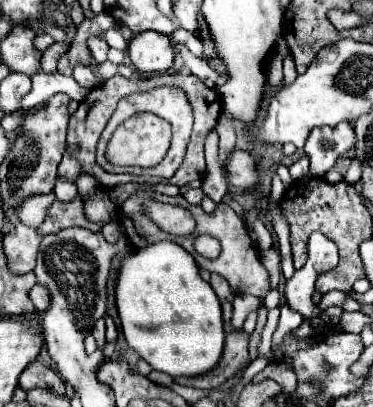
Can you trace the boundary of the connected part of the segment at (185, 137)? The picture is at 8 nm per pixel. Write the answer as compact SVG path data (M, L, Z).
M154 88L150 92L144 92L144 94L130 94L126 98L122 98L118 102L118 108L114 112L114 116L110 118L106 130L102 132L102 138L98 142L98 164L106 170L106 172L114 172L114 174L120 174L120 172L128 172L130 168L128 166L114 166L106 160L106 146L108 146L108 140L112 136L112 132L118 128L118 124L122 124L126 118L134 116L136 112L152 112L152 114L160 114L164 120L170 122L172 126L172 144L170 144L170 150L168 154L164 156L164 160L154 166L154 168L136 168L136 174L146 174L146 176L158 176L158 178L164 178L164 180L170 180L172 174L180 168L180 164L184 162L184 154L186 154L186 146L190 142L190 132L192 130L192 113L190 112L191 105L188 104L184 92L176 90L176 88Z

